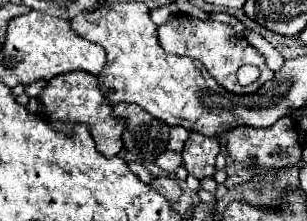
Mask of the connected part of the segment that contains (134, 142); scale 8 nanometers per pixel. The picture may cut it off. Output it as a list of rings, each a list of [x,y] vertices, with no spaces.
[[[136,104],[114,106],[114,116],[126,122],[122,134],[124,150],[130,152],[138,162],[154,162],[168,144],[170,126],[140,110]]]

